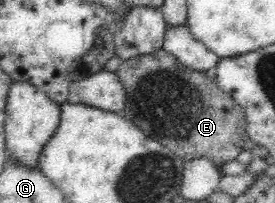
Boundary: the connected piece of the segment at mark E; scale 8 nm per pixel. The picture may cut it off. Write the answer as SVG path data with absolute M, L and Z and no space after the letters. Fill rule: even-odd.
M161 47L151 53L122 60L116 74L126 94L123 115L142 129L147 137L153 137L165 147L169 147L184 162L205 157L220 170L227 161L237 160L239 153L243 151L243 144L249 139L243 107L235 102L231 94L223 91L214 78L207 76L205 71L197 71L183 65L179 59Z

